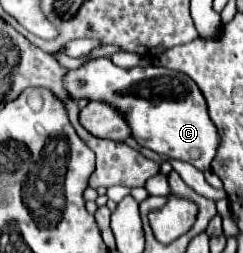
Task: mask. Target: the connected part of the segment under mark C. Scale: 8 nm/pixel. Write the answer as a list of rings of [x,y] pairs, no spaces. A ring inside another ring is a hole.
[[[95,58],[95,60],[85,62],[77,70],[69,70],[63,76],[63,86],[73,100],[81,100],[81,98],[95,100],[95,102],[109,104],[117,112],[121,112],[121,116],[129,124],[131,136],[135,138],[135,142],[139,146],[149,148],[149,150],[153,150],[161,156],[185,160],[199,170],[209,170],[209,164],[211,164],[211,160],[215,156],[215,150],[217,150],[217,144],[219,144],[219,136],[217,136],[217,130],[215,130],[213,122],[209,120],[205,98],[201,96],[197,84],[193,84],[193,80],[189,80],[189,76],[185,76],[181,72],[173,72],[169,68],[161,68],[161,66],[145,66],[145,68],[123,70],[123,68],[115,66],[109,58]],[[77,80],[83,80],[85,84],[71,90],[71,84],[77,82]]]

